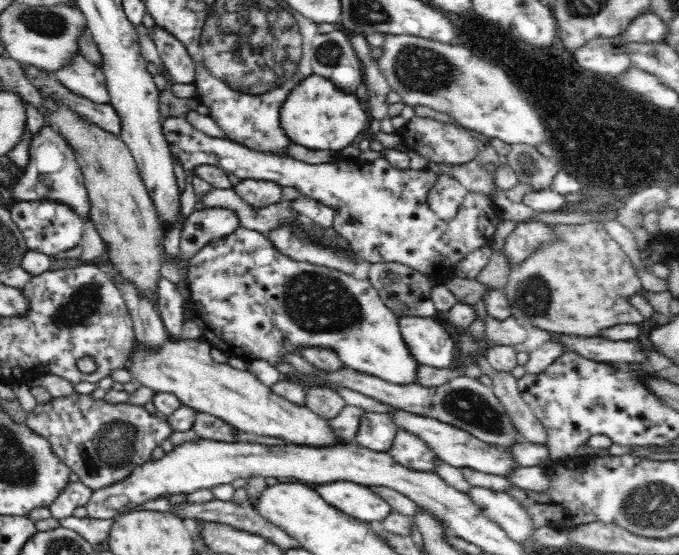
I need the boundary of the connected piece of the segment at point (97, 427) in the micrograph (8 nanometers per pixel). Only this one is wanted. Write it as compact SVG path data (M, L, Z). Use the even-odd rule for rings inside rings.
M75 391L70 396L54 396L38 403L32 411L27 412L24 422L52 441L55 452L79 475L79 480L94 490L128 476L136 466L150 461L153 450L160 447L162 441L173 432L168 416L158 410L150 412L145 405L114 403L106 398L96 398L92 393L80 394Z

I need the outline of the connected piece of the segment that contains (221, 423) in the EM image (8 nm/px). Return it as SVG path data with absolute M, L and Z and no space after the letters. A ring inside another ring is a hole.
M199 412L192 429L200 438L212 438L227 443L248 441L251 444L258 444L258 438L260 438L256 433L240 430L240 428L228 424L221 418L202 412Z

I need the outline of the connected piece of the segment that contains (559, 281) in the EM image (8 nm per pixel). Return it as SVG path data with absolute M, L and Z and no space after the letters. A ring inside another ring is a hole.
M601 221L584 224L548 224L549 237L542 239L529 253L528 258L513 264L508 284L503 289L509 300L509 310L514 318L526 320L532 326L550 331L557 336L590 338L618 324L645 320L630 304L630 298L640 290L642 283L628 256L620 245L608 235Z

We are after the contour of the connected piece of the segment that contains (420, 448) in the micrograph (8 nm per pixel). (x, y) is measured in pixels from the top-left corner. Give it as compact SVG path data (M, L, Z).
M397 430L394 433L394 440L390 448L386 450L386 455L394 460L396 465L408 469L412 472L432 472L432 461L434 453L416 437Z

